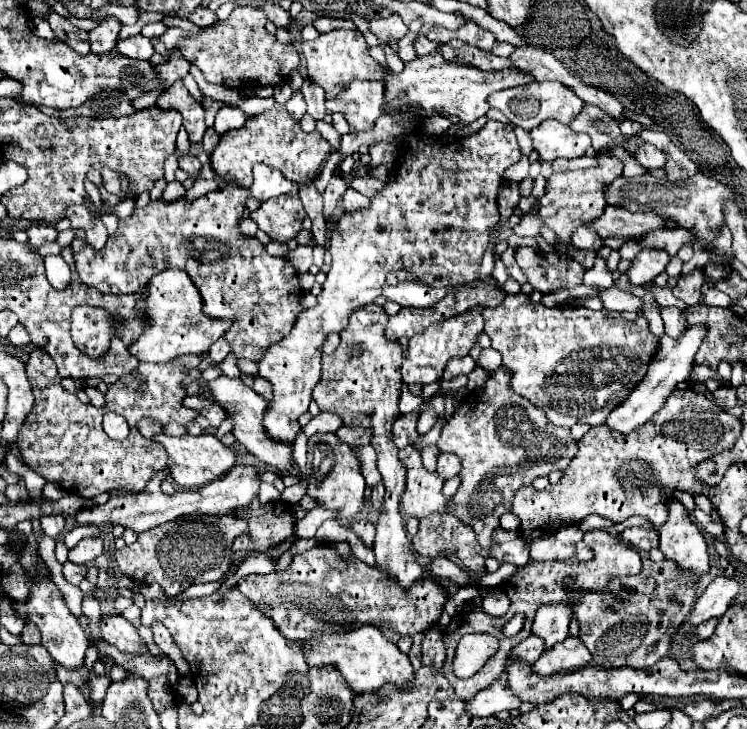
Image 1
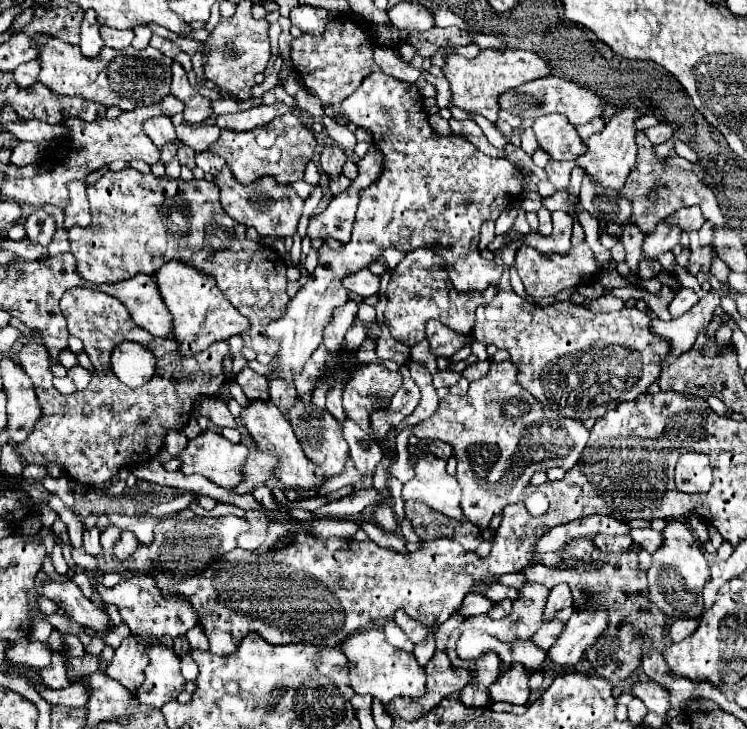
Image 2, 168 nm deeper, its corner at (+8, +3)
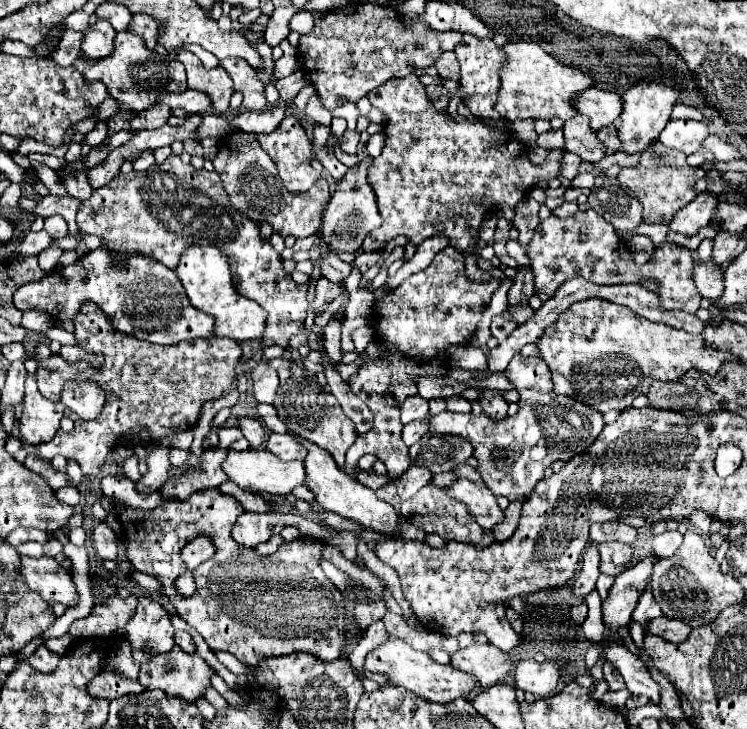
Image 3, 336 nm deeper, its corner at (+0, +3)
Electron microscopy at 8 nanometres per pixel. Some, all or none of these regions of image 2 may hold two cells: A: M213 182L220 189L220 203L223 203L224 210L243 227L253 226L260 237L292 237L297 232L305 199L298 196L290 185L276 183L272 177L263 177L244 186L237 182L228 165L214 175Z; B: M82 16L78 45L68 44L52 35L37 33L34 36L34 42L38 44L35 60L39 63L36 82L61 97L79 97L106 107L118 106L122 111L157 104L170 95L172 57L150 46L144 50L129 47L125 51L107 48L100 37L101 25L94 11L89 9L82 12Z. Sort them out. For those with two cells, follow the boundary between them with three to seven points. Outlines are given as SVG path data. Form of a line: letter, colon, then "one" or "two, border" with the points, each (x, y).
A: one
B: two, border (104, 44), (93, 57), (84, 55), (80, 51), (79, 45)

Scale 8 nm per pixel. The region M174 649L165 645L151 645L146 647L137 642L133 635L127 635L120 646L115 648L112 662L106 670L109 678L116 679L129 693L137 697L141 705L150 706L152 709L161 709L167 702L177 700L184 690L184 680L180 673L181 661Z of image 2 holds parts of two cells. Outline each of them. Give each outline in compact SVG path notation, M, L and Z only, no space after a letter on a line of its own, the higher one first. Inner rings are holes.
M132 634L127 635L120 646L115 648L106 675L120 682L129 693L135 694L144 682L144 671L148 664L149 658L145 653L145 646L137 642Z
M148 644L145 653L149 664L144 671L144 682L134 696L141 705L161 709L167 702L177 700L187 681L180 673L181 661L174 649Z

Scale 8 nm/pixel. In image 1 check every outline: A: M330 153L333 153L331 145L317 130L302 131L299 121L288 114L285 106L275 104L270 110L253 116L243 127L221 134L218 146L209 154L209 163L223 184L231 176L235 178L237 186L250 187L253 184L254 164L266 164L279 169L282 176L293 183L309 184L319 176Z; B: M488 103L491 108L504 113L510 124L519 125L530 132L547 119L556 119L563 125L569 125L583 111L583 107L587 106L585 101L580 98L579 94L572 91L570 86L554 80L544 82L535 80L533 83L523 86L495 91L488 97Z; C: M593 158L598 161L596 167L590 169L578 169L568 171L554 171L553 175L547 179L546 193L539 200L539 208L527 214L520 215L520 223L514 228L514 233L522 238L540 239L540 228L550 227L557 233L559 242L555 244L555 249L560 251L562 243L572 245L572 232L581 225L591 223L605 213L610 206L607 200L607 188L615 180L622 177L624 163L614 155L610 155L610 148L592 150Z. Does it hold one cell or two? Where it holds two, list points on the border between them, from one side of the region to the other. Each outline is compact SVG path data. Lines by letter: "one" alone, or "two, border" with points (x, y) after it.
A: one
B: one
C: one

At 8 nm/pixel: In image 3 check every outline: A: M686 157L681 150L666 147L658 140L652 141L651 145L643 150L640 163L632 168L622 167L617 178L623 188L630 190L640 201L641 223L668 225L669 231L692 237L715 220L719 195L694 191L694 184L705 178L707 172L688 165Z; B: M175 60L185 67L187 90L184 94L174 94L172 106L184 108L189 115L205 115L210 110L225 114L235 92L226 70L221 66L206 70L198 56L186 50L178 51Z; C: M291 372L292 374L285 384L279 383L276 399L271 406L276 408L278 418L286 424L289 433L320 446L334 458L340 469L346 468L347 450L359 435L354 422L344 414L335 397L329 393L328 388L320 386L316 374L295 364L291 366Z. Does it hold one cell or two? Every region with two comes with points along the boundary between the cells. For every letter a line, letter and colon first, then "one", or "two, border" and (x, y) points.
A: two, border (697, 193), (690, 202), (674, 215), (670, 225)
B: two, border (187, 89), (197, 89), (207, 93), (211, 97), (212, 109)
C: one

